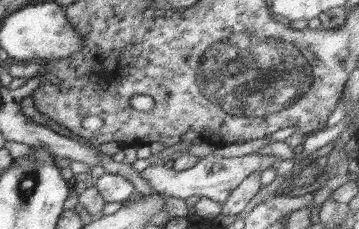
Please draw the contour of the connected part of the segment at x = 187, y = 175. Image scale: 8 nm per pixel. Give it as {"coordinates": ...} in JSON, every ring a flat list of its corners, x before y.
{"coordinates":[[213,152,200,158,197,164,189,169,177,171,173,168,163,167,163,165,148,166,139,172,153,189,159,193,178,197,189,201,190,197,199,195,224,204,229,195,251,172,257,170,264,171,273,167,276,161,273,155,261,155,260,153,251,153,241,157,222,157,214,155]]}

